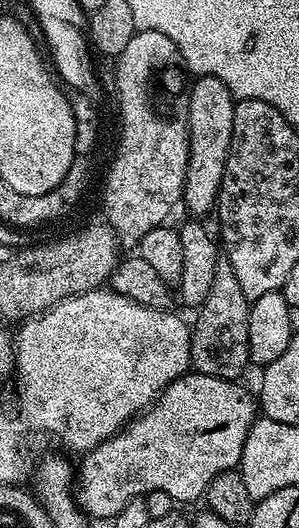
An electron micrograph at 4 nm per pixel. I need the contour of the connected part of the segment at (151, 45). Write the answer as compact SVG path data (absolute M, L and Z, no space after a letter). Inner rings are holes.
M142 29L126 43L126 51L122 51L120 56L115 58L116 65L116 89L120 92L120 150L116 153L116 158L112 161L112 166L108 169L108 178L104 181L104 209L108 212L107 224L111 225L116 240L121 246L139 246L142 235L154 227L165 224L172 213L175 205L181 204L184 195L184 180L186 179L186 167L188 166L188 91L190 88L190 77L186 72L184 60L180 54L180 48L166 35L162 35L156 29Z

